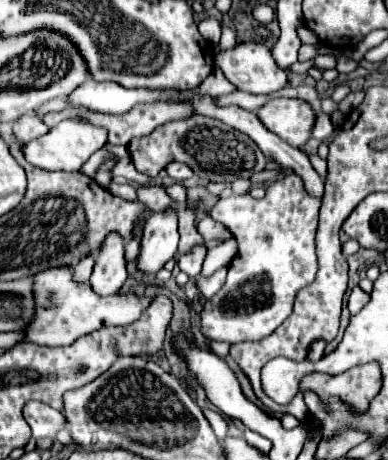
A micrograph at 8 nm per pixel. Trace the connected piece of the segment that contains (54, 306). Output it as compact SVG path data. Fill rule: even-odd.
M54 268L34 276L34 296L36 296L36 316L26 330L26 340L46 344L46 346L66 346L80 338L82 334L94 332L102 326L128 326L136 322L142 310L150 304L146 296L134 294L114 294L114 298L96 296L90 284L72 282L70 268Z

